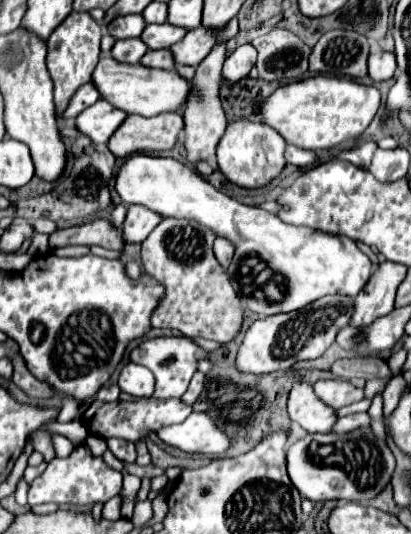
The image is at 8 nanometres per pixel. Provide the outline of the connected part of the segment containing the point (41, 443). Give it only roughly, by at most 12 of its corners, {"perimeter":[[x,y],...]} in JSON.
{"perimeter":[[33,432],[33,446],[49,462],[55,458],[51,438]]}

